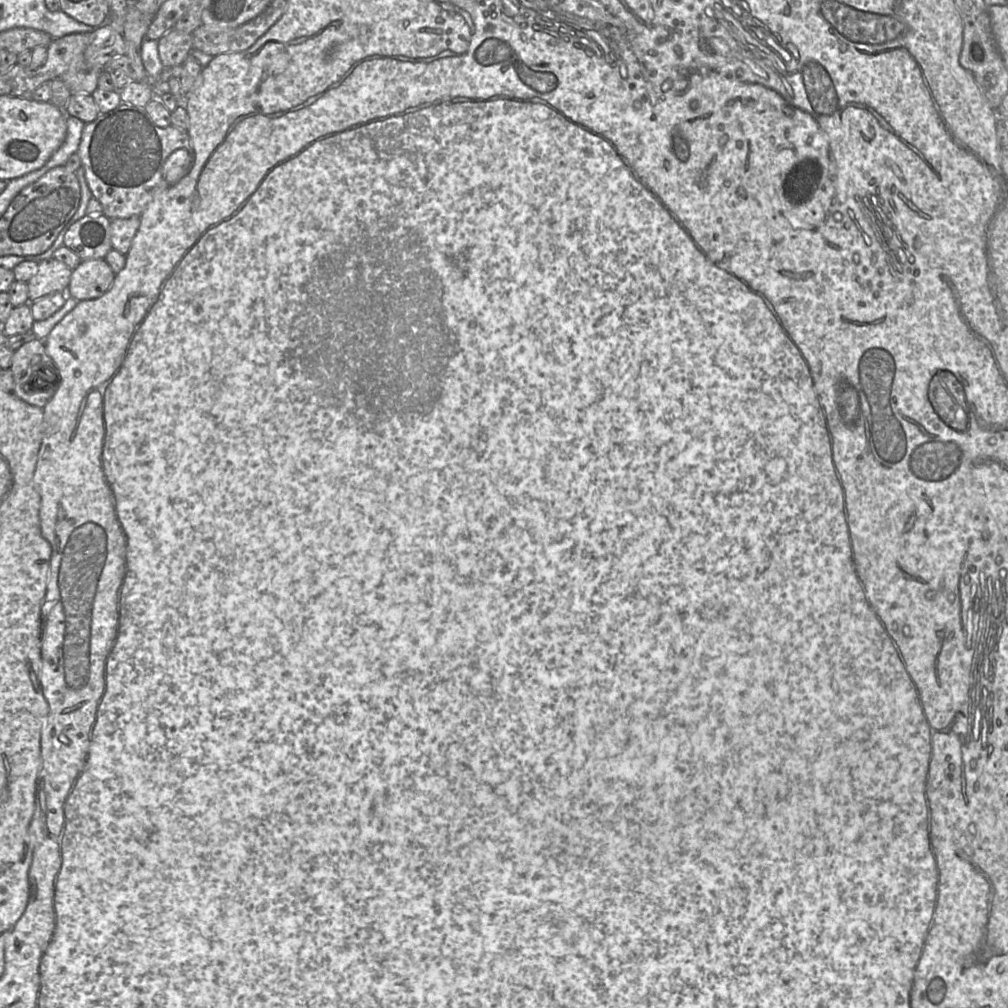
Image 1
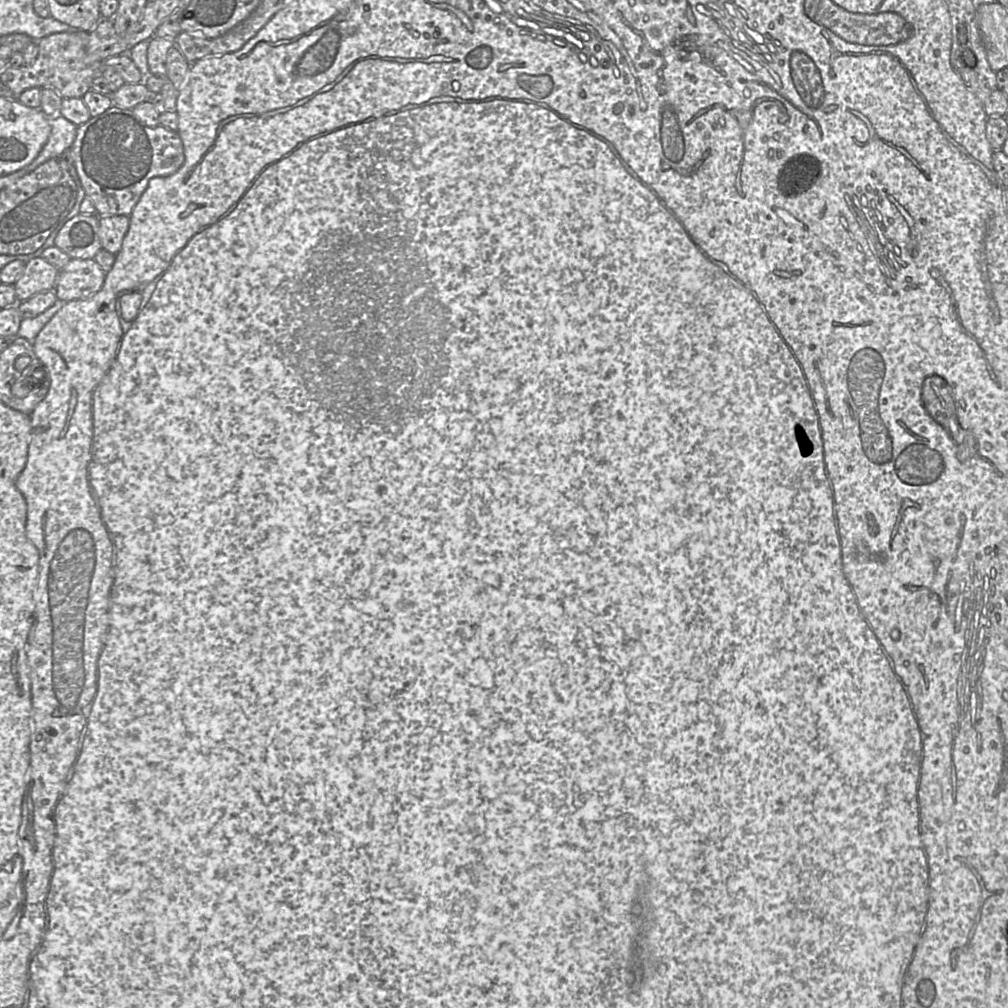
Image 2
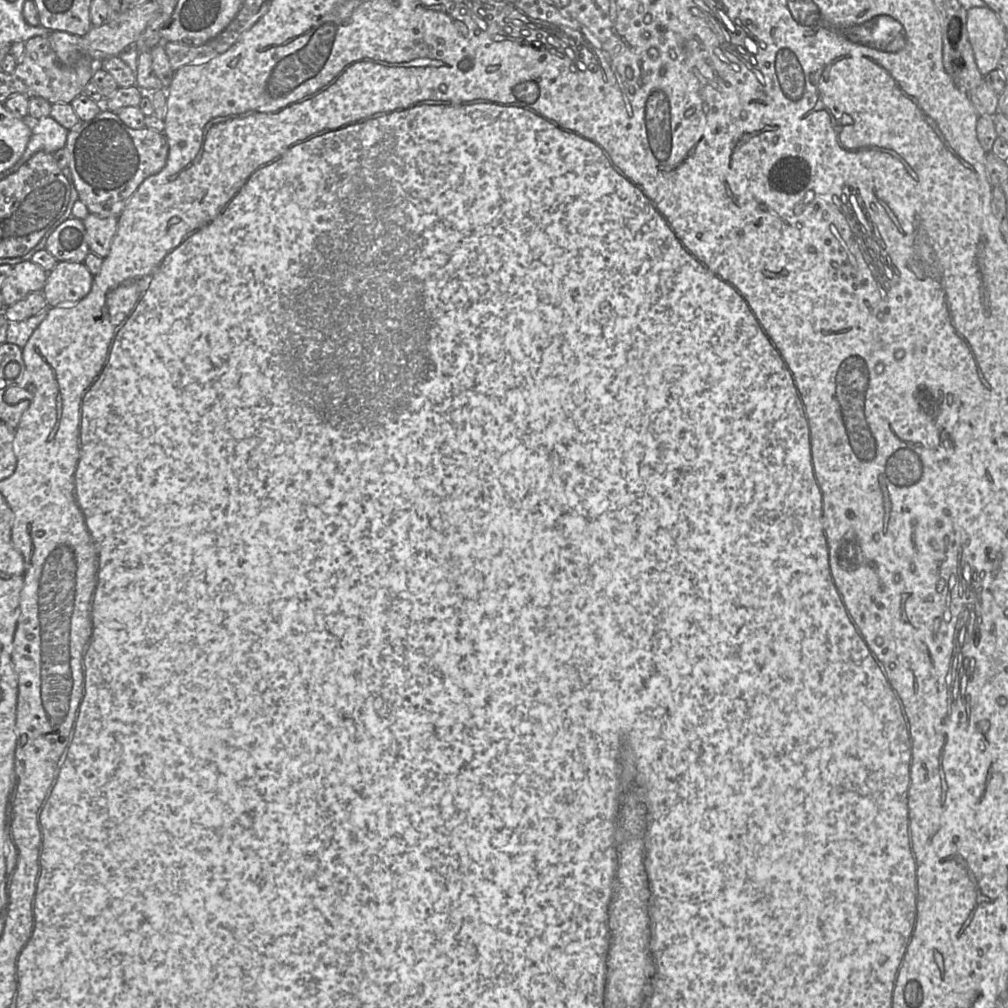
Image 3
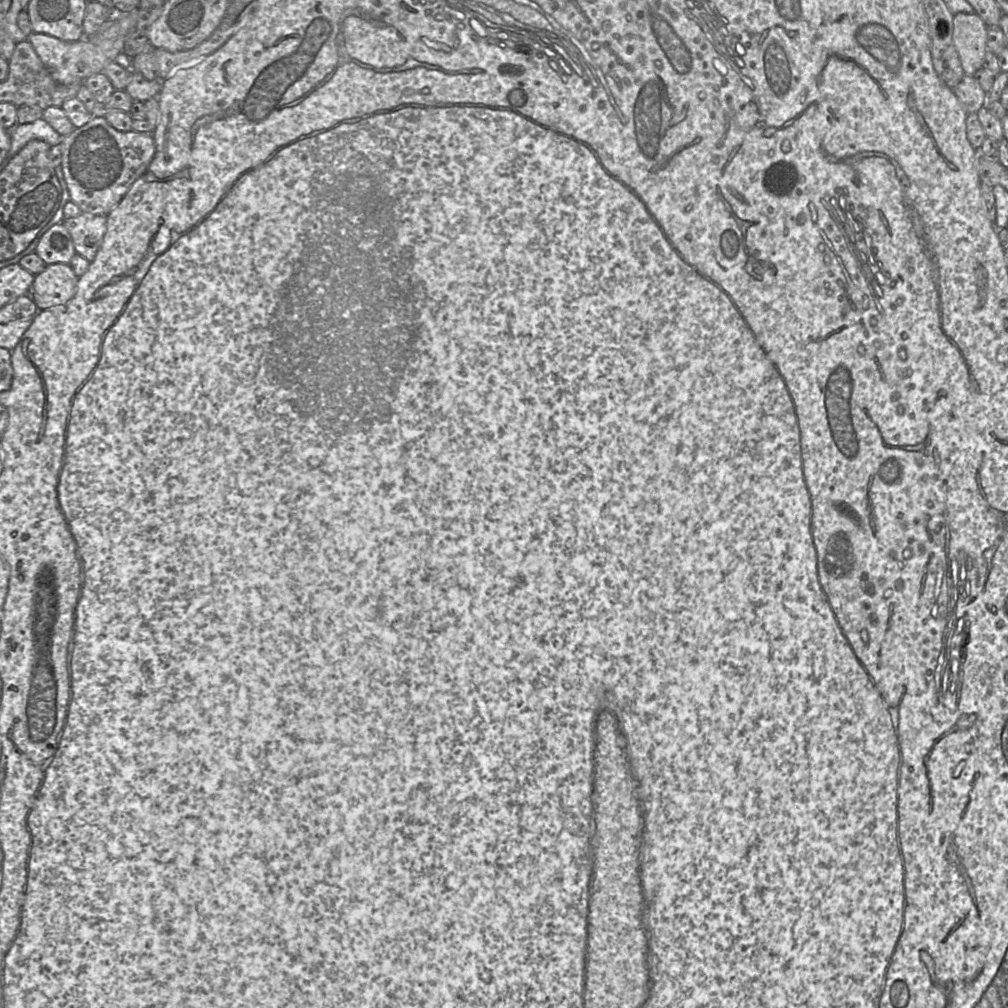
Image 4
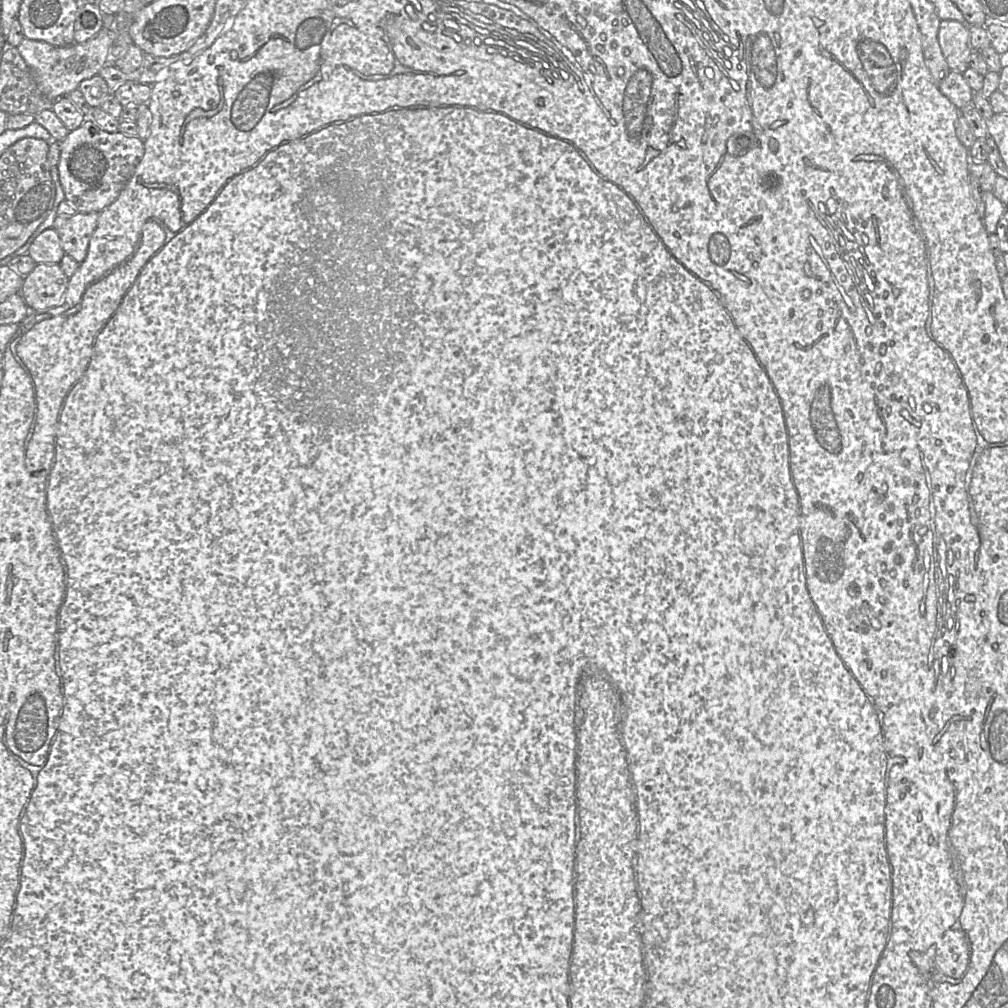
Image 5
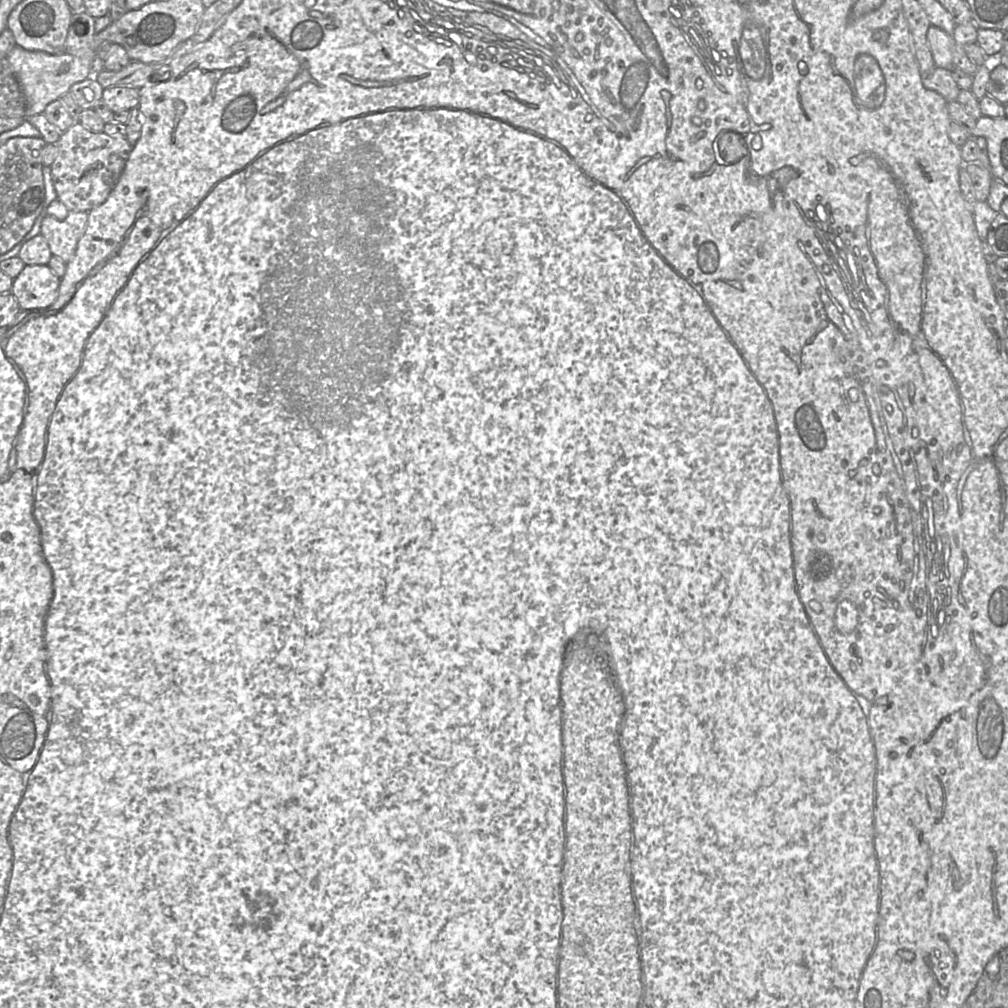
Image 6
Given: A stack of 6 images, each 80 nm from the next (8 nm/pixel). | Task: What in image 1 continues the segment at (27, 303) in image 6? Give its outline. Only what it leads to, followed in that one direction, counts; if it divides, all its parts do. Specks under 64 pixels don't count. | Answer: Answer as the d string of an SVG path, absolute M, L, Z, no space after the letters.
M88 259L72 270L67 296L76 300L94 299L105 294L114 283L116 274L105 259Z

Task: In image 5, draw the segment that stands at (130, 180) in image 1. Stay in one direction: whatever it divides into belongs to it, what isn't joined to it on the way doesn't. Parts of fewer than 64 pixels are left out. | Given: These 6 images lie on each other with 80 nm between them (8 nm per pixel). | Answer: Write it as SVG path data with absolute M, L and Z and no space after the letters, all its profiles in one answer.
M94 122L84 123L70 131L60 142L57 164L59 181L67 200L77 212L95 212L112 204L125 189L145 152L145 142L137 136L106 132Z

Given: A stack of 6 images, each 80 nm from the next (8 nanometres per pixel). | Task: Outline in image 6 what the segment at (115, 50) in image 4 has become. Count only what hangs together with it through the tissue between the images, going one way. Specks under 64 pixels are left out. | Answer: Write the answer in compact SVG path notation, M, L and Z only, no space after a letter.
M16 46L8 55L8 60L25 98L25 120L43 113L49 103L68 93L74 84L93 77L96 50L88 48L83 56L65 52L52 55L42 51L28 51Z

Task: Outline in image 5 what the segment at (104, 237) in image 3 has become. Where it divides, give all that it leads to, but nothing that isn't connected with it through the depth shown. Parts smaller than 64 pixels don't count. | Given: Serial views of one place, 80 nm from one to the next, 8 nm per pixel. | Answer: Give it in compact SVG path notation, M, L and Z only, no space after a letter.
M76 212L69 218L57 216L53 222L52 228L57 232L65 254L79 264L87 256L98 216L95 212Z

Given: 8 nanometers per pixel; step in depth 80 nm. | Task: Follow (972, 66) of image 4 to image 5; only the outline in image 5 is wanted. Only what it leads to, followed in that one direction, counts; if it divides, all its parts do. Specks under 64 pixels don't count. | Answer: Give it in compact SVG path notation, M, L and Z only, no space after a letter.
M942 20L938 32L938 42L951 71L963 73L969 69L973 48L967 24L955 20Z

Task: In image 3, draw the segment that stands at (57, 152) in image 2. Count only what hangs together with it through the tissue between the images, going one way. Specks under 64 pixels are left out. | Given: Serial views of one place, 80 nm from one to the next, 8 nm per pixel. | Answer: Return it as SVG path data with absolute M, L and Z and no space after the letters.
M26 116L24 120L31 129L31 137L26 150L18 160L21 166L38 151L53 154L65 147L69 131L52 117L35 119Z

